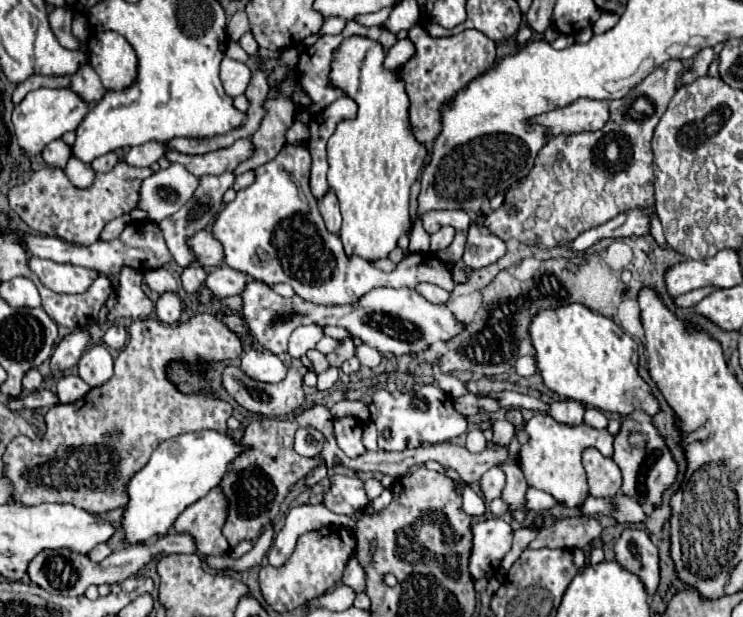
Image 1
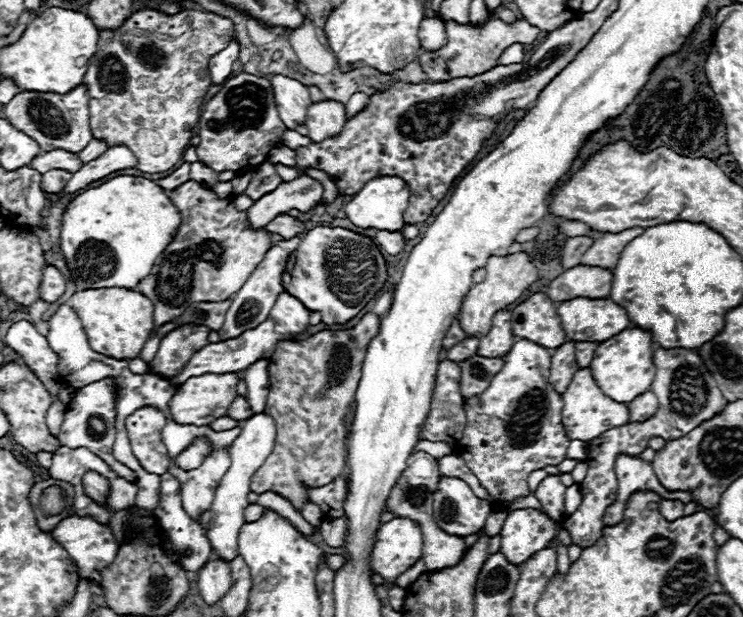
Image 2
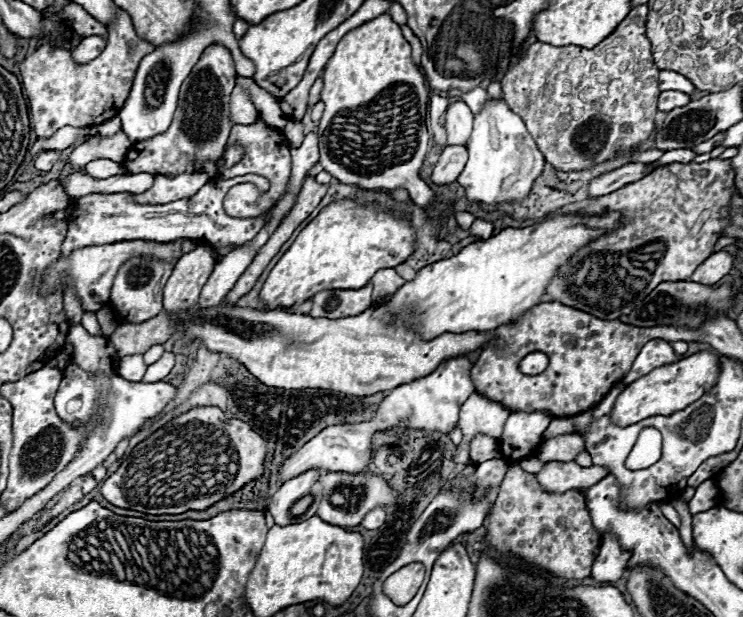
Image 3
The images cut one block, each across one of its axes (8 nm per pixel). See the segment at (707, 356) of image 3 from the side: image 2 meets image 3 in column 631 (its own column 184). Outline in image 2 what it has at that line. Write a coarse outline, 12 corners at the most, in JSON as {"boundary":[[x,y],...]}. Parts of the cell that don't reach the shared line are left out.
{"boundary":[[238,374],[186,380],[170,400],[172,420],[208,426],[238,396]]}

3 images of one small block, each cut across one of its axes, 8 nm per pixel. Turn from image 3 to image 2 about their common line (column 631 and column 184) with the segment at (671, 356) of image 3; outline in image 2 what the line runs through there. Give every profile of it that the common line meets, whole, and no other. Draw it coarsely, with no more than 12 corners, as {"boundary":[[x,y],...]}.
{"boundary":[[288,292],[238,338],[208,344],[170,378],[242,372],[308,328],[310,310]]}

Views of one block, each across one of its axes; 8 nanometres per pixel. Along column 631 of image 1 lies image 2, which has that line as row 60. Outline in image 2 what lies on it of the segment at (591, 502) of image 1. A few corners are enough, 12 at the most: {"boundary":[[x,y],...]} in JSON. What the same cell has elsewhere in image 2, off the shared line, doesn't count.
{"boundary":[[522,44],[508,46],[498,64],[520,64],[524,60]]}

